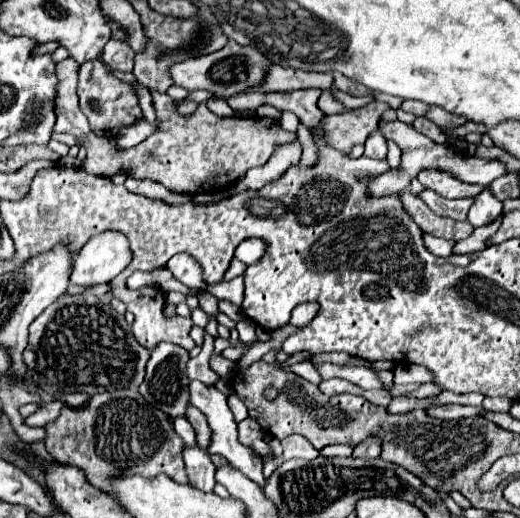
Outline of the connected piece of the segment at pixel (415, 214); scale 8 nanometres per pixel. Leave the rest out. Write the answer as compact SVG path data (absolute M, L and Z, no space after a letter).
M410 191L402 193L402 203L404 203L406 211L412 215L412 219L416 221L416 225L424 233L430 233L434 237L460 241L460 239L466 239L474 229L468 221L454 221L454 219L432 213L428 209L428 205L420 197L414 197Z

